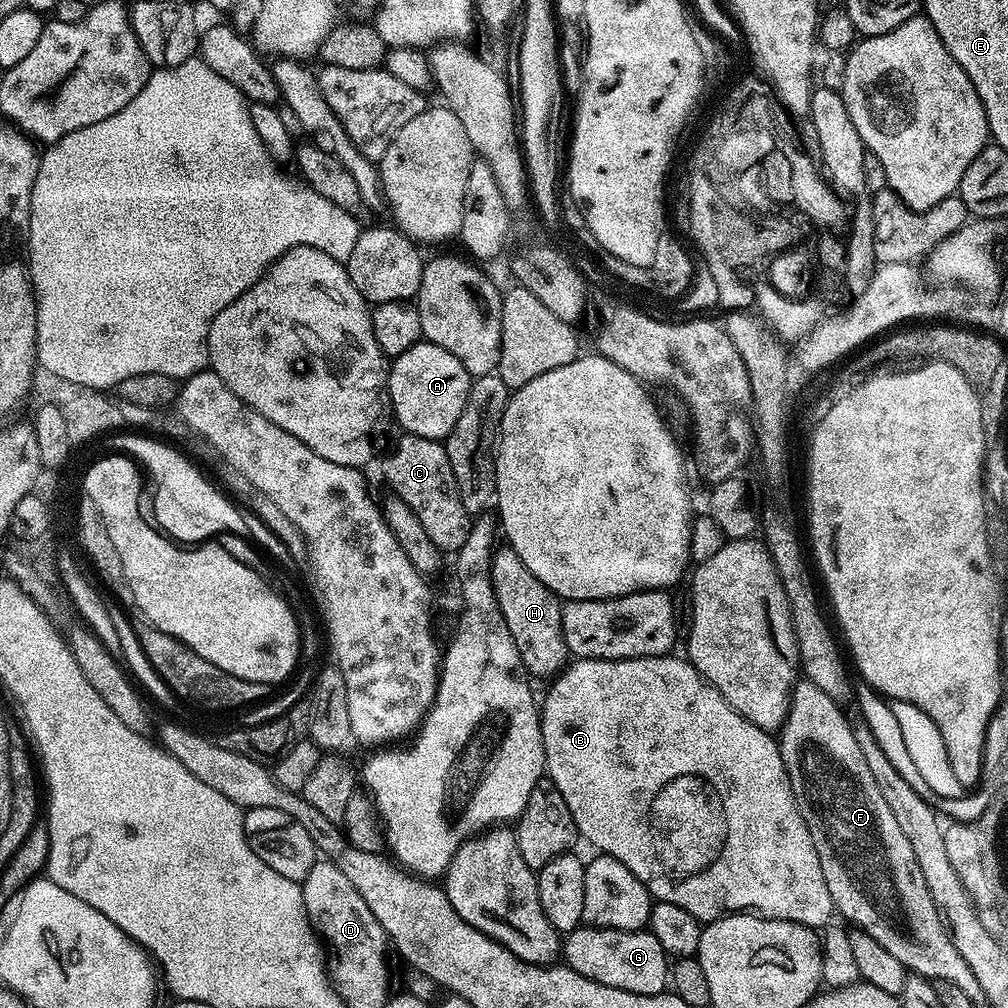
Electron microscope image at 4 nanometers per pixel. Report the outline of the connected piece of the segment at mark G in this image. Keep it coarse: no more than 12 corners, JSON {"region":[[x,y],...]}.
{"region":[[581,926],[562,960],[630,994],[669,987],[670,957],[650,930]]}

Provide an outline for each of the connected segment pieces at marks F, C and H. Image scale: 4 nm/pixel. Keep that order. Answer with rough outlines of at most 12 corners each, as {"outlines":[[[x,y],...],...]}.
{"outlines":[[[826,690],[778,729],[833,909],[909,973],[984,995]],[[401,437],[384,480],[430,542],[459,553],[470,514],[441,441]],[[510,546],[490,570],[533,677],[570,660],[562,601]]]}

